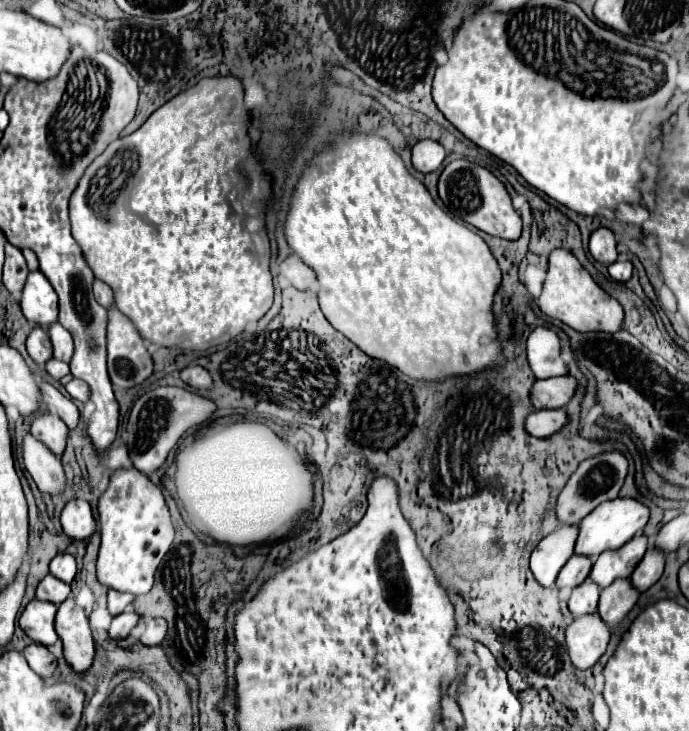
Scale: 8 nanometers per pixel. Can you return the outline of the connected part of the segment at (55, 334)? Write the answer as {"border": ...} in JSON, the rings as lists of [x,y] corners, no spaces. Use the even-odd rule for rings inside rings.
{"border":[[[52,323],[48,327],[48,335],[50,335],[52,345],[54,345],[54,357],[68,363],[70,357],[72,357],[72,351],[74,351],[72,335],[60,323]]]}

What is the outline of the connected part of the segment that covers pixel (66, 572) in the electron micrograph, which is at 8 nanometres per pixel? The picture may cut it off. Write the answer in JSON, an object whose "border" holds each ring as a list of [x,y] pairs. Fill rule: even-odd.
{"border":[[[58,553],[52,563],[50,563],[50,573],[54,577],[60,577],[60,581],[64,583],[72,583],[72,579],[76,577],[76,559],[70,553]]]}

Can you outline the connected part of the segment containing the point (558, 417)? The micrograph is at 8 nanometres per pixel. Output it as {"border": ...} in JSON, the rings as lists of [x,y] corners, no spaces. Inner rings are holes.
{"border":[[[542,409],[542,411],[532,411],[526,421],[524,427],[532,437],[548,437],[552,433],[556,433],[564,423],[566,423],[566,413],[562,409]]]}

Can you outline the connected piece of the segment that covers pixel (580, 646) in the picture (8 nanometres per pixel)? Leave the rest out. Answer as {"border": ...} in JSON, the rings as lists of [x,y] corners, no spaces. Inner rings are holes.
{"border":[[[576,617],[574,623],[566,629],[566,645],[572,665],[580,671],[590,669],[604,655],[608,639],[610,631],[604,627],[604,623],[600,623],[600,617]]]}

